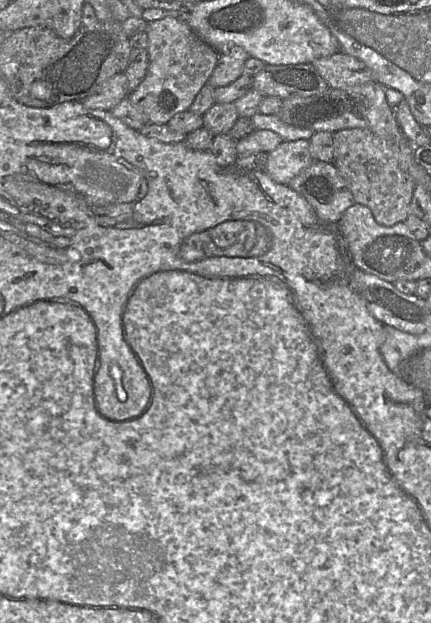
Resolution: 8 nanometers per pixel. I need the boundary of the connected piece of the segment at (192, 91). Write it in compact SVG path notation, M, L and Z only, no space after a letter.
M166 17L148 23L149 65L140 85L128 95L132 105L147 117L148 124L167 124L176 114L189 110L211 77L219 52L200 39L186 21Z

